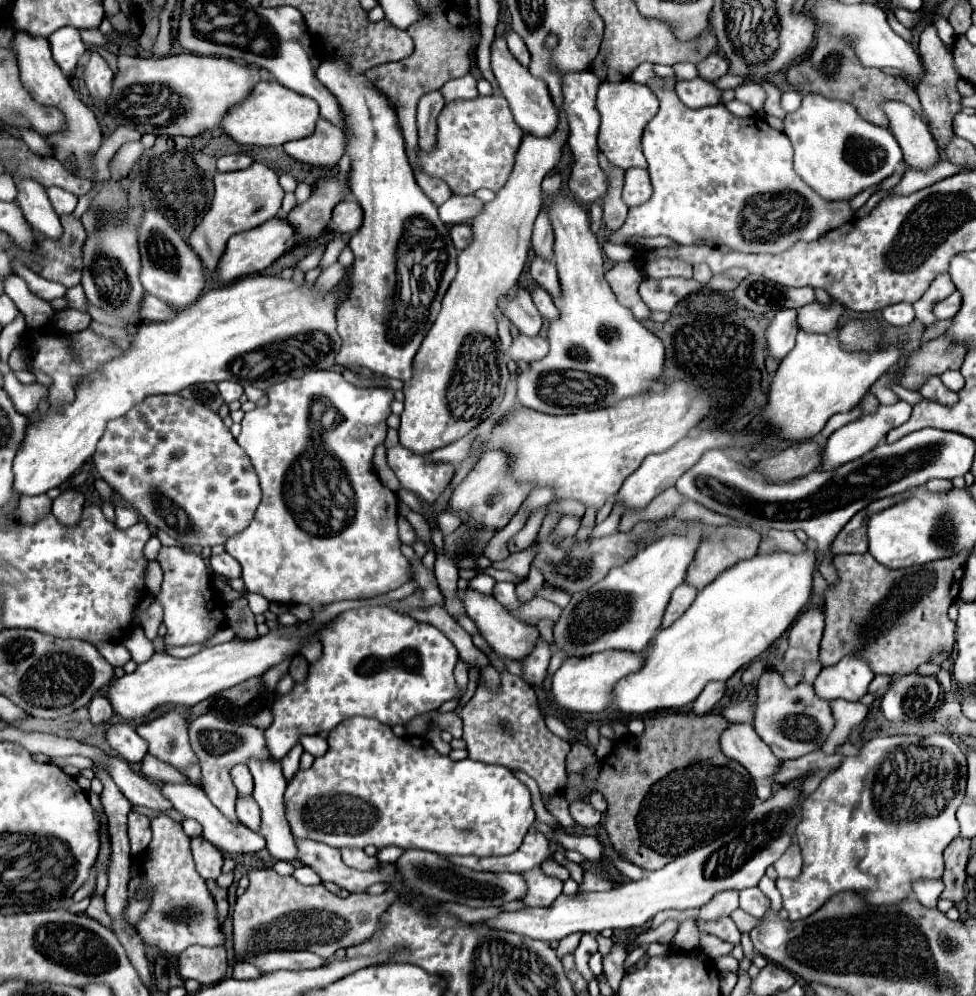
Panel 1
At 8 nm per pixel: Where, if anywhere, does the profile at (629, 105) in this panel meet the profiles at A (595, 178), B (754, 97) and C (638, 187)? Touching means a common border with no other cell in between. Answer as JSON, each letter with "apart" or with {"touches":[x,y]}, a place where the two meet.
{"A":{"touches":[599,117]},"B":"apart","C":{"touches":[635,167]}}

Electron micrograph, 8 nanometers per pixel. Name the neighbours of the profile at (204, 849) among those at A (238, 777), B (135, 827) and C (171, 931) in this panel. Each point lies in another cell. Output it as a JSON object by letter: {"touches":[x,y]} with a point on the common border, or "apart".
{"A":"apart","B":"apart","C":{"touches":[194,863]}}

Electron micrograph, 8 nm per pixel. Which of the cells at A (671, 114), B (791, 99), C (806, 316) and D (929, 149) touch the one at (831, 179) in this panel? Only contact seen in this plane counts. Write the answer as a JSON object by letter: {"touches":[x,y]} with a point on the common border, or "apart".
{"A":{"touches":[802,178]},"B":{"touches":[799,104]},"C":"apart","D":{"touches":[897,144]}}

